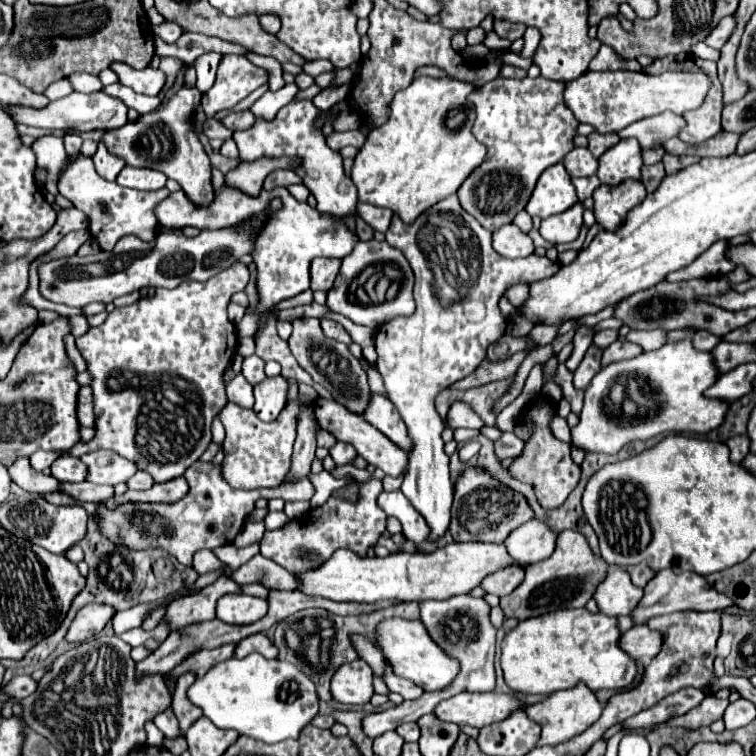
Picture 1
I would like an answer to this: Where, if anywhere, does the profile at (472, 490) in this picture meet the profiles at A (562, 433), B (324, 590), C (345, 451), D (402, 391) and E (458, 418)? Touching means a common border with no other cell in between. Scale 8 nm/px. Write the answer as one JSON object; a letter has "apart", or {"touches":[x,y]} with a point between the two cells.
{"A":"apart","B":{"touches":[477,541]},"C":"apart","D":{"touches":[451,507]},"E":"apart"}

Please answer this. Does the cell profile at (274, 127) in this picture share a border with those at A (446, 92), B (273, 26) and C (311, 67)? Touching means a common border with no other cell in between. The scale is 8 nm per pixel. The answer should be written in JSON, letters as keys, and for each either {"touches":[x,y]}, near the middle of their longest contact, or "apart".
{"A":{"touches":[355,187]},"B":"apart","C":"apart"}

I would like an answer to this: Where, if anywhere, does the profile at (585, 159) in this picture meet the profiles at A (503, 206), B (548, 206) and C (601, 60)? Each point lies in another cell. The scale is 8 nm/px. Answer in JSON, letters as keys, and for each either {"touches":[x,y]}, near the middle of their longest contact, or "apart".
{"A":{"touches":[566,154]},"B":{"touches":[566,170]},"C":"apart"}

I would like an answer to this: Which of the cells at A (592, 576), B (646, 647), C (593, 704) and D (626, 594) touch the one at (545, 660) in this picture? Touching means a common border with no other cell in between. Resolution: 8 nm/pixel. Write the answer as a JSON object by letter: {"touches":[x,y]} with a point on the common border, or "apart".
{"A":{"touches":[552,612]},"B":{"touches":[622,649]},"C":{"touches":[575,685]},"D":{"touches":[606,614]}}

